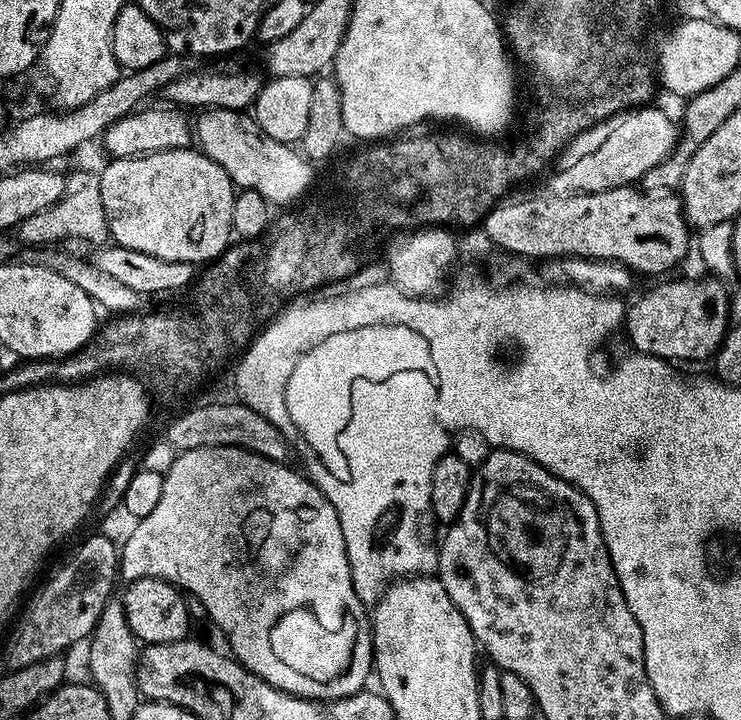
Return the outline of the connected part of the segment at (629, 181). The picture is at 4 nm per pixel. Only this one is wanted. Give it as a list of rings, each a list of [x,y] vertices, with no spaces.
[[[641,106],[618,112],[607,120],[583,131],[564,148],[559,157],[560,165],[548,180],[547,191],[552,194],[575,194],[577,192],[601,192],[611,188],[635,185],[654,166],[658,166],[671,154],[678,139],[678,124],[671,120],[660,108]]]

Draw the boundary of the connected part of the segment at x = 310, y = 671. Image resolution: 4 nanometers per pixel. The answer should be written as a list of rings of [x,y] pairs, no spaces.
[[[191,448],[189,452],[179,453],[164,472],[162,499],[150,514],[139,517],[132,533],[125,538],[118,552],[118,576],[121,581],[131,582],[142,578],[158,578],[176,585],[189,597],[202,602],[207,619],[220,627],[222,635],[228,639],[231,655],[249,668],[254,675],[270,682],[283,692],[301,696],[303,700],[327,702],[346,698],[361,691],[374,672],[374,653],[372,633],[366,630],[366,605],[358,598],[354,582],[350,578],[350,562],[346,558],[346,538],[342,538],[342,526],[334,506],[325,498],[324,493],[312,483],[307,475],[298,473],[288,464],[279,464],[247,452],[241,448]]]

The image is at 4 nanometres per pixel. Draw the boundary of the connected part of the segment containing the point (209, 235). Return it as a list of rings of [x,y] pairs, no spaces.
[[[175,148],[150,152],[129,160],[113,159],[108,163],[112,164],[106,165],[104,172],[99,173],[100,193],[108,235],[119,247],[142,250],[142,254],[154,254],[163,260],[190,262],[197,266],[215,260],[228,247],[233,235],[234,185],[218,162],[199,150]]]

